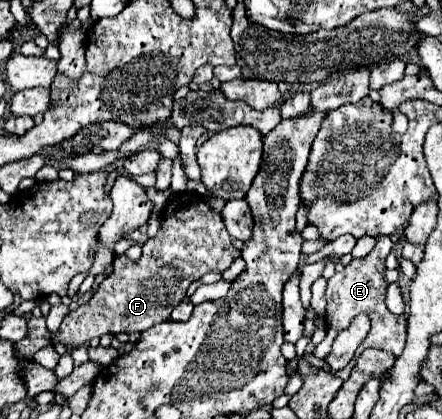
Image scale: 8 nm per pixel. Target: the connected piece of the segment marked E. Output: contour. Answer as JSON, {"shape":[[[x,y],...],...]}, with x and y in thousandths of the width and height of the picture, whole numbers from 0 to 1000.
{"shape":[[[857,563],[848,592],[826,611],[826,616],[799,616],[794,630],[776,640],[776,649],[758,649],[740,668],[740,754],[735,754],[735,778],[740,778],[740,802],[762,802],[771,788],[790,783],[799,759],[808,749],[830,749],[839,759],[839,792],[821,811],[821,821],[808,831],[803,854],[835,826],[889,840],[903,850],[916,826],[916,749],[894,754],[880,745],[871,726],[871,702],[876,702],[876,673],[871,673],[871,616],[885,601],[885,573],[880,563]]]}

